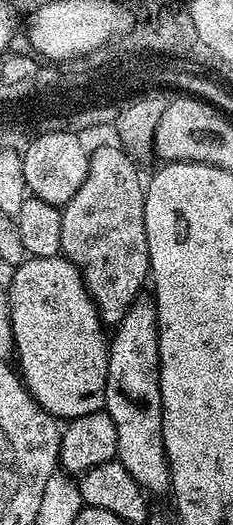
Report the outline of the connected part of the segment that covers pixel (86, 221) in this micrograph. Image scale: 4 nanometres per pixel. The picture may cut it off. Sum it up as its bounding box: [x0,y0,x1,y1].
[61,143,150,326]

